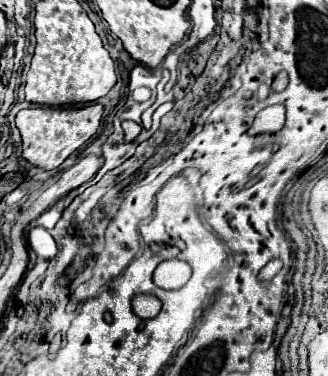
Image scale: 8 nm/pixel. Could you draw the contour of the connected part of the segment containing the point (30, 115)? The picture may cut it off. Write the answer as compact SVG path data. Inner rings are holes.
M98 103L78 107L38 107L38 105L24 107L16 115L16 127L22 135L24 159L40 169L60 167L68 155L72 155L76 149L80 149L84 143L92 139L92 135L98 131L102 115L104 105Z

